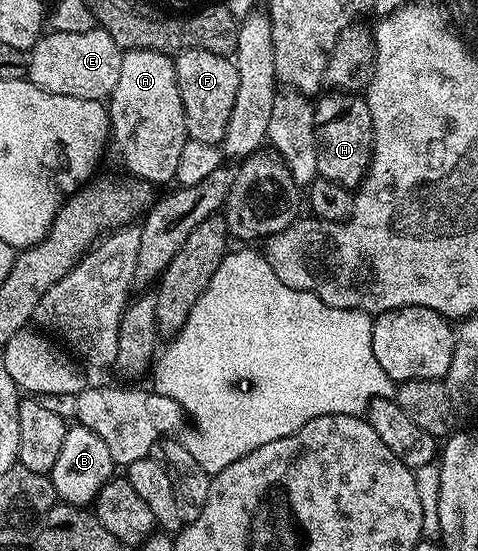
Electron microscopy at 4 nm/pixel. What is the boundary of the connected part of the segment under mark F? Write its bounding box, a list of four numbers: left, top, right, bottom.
[174,50,238,146]

